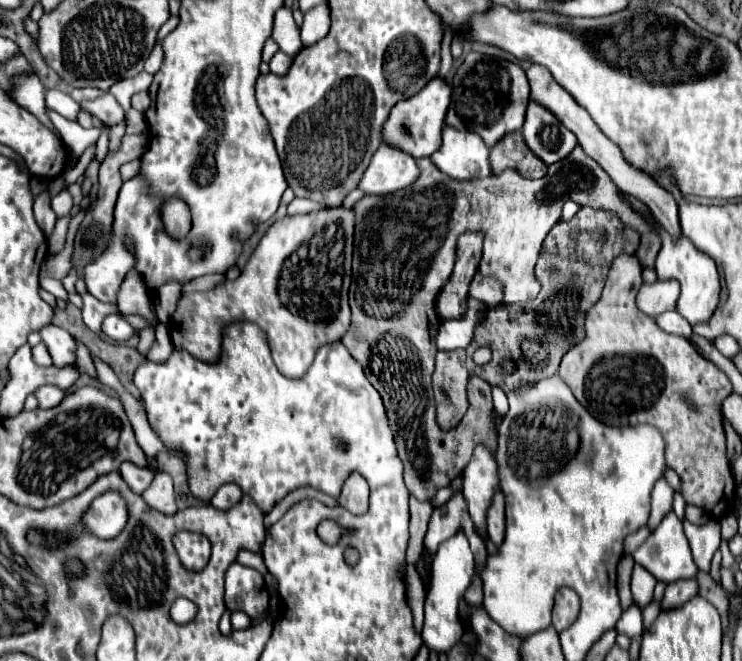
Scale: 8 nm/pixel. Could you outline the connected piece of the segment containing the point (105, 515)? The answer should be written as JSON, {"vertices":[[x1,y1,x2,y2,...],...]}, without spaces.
{"vertices":[[106,491,90,505,84,521,98,539,114,539,128,521,128,505,118,491]]}

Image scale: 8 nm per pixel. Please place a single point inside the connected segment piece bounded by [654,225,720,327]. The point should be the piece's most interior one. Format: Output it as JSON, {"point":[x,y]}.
{"point":[699,283]}

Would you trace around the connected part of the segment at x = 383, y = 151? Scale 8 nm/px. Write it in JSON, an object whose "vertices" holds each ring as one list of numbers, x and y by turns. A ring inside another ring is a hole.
{"vertices":[[382,143,360,181,360,189,368,195,388,195,412,185,416,179,418,165,414,157]]}

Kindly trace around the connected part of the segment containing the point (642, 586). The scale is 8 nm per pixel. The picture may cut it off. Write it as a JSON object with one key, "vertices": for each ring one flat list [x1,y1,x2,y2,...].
{"vertices":[[634,565,630,587,632,587,632,597,640,609,644,609,652,601,654,585,656,585,656,579,648,571,644,571,644,567]]}

